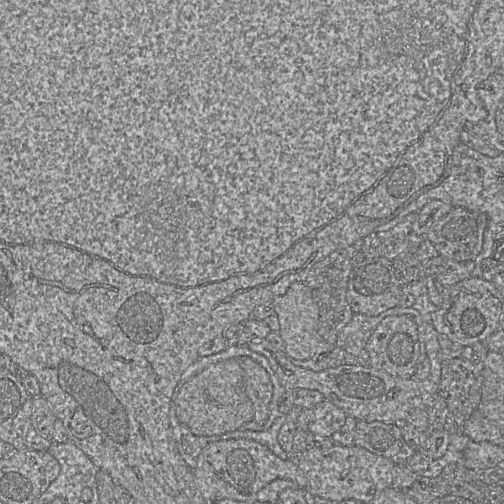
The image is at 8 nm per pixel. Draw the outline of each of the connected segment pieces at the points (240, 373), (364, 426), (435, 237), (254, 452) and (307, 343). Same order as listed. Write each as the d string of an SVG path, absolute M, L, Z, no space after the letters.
M238 358L228 359L205 368L187 381L175 399L176 416L197 436L214 436L240 429L242 425L253 419L254 406L244 387L244 371Z
M357 421L354 445L394 463L405 463L416 453L403 439L399 424L381 421Z
M453 207L428 229L425 238L444 259L474 260L481 252L487 224L486 214Z
M247 439L208 443L199 454L193 472L199 490L210 503L222 499L277 503L284 489L307 487L307 478L295 461L283 460L266 446Z
M294 282L285 294L273 299L273 305L280 324L279 334L286 347L285 354L297 360L312 358L322 338L318 333L319 306L310 288L303 282Z

